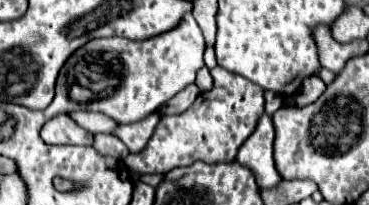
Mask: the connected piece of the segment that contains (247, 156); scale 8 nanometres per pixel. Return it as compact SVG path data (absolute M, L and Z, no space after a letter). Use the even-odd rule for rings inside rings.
M263 113L263 117L257 123L257 129L249 139L241 145L241 151L237 153L237 161L245 165L259 187L275 187L281 177L277 175L275 161L273 161L273 121L271 115Z

